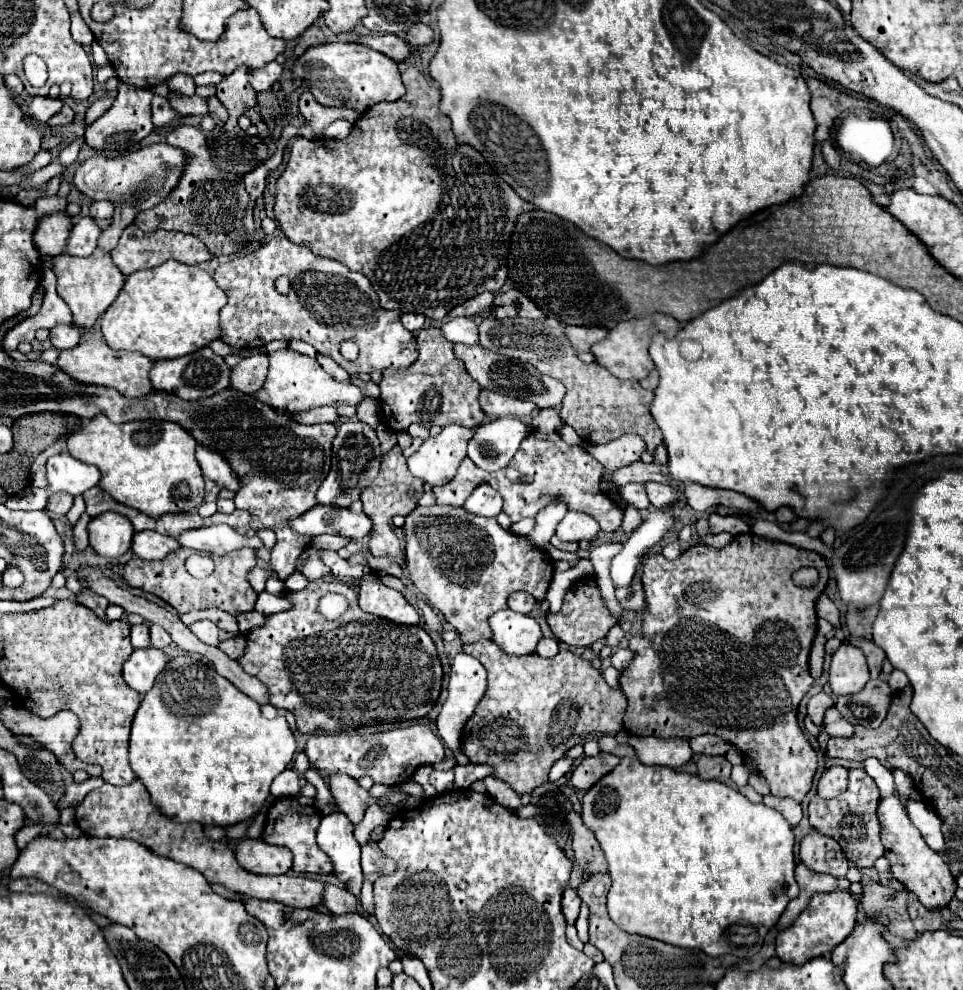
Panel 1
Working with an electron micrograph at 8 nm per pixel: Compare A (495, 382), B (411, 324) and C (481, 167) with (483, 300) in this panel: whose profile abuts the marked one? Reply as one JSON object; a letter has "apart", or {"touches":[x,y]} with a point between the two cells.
{"A":"apart","B":"apart","C":{"touches":[469,299]}}

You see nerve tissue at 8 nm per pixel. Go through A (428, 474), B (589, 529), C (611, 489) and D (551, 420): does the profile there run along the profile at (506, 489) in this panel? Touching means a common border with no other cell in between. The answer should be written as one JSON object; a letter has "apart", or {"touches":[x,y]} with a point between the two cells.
{"A":{"touches":[452,478]},"B":{"touches":[589,515]},"C":{"touches":[607,495]},"D":{"touches":[538,432]}}

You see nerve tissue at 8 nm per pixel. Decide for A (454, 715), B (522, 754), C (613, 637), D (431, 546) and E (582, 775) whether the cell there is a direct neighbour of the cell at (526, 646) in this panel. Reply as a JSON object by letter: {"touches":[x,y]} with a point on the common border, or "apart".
{"A":"apart","B":{"touches":[509,653]},"C":"apart","D":{"touches":[488,622]},"E":"apart"}

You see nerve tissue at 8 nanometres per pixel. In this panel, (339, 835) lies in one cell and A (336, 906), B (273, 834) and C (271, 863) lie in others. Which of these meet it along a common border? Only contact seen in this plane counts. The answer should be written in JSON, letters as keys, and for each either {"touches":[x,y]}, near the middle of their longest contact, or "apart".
{"A":{"touches":[351,893]},"B":{"touches":[320,848]},"C":"apart"}

